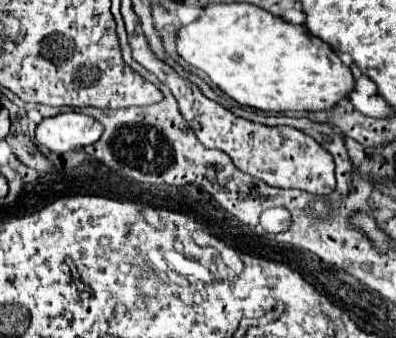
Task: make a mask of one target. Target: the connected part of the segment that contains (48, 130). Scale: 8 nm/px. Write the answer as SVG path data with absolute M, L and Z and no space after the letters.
M60 113L56 117L44 119L36 127L36 141L50 149L52 153L64 155L68 151L78 151L92 145L102 135L102 125L82 113Z

